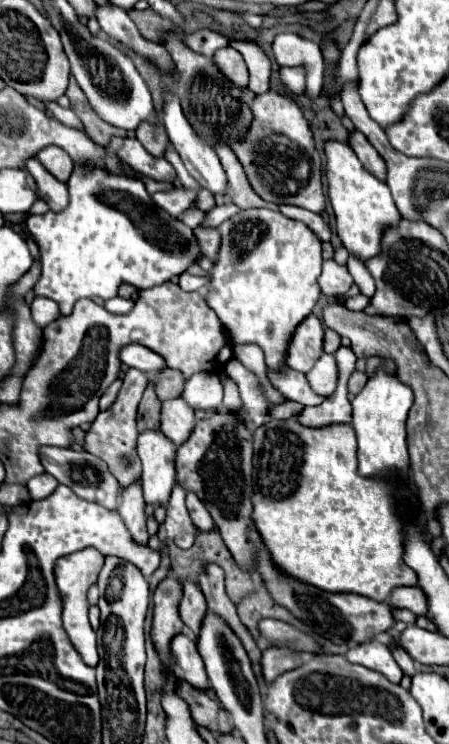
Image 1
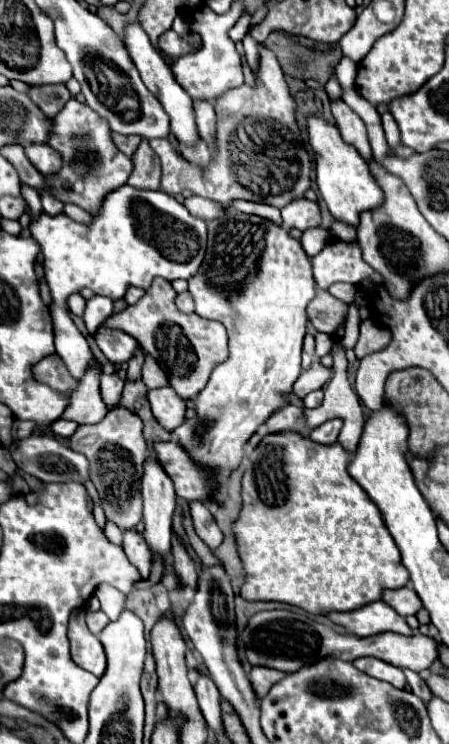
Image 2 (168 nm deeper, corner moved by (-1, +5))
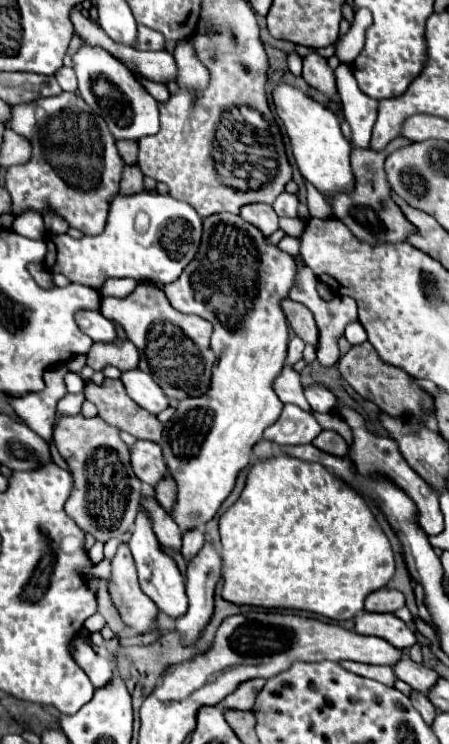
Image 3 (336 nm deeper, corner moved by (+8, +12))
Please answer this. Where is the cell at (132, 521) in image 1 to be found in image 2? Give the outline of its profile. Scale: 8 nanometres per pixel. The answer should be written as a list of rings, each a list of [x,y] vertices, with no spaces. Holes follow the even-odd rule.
[[[135,529],[125,531],[123,533],[123,551],[127,555],[127,559],[131,561],[131,565],[135,565],[141,573],[141,579],[149,579],[149,571],[151,571],[151,551],[147,549],[147,543],[143,539],[143,535],[139,535]]]

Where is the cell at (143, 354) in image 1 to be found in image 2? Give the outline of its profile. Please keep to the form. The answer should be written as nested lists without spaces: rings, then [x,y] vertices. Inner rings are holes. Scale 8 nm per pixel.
[[[99,327],[99,331],[95,333],[95,343],[103,351],[103,355],[115,365],[127,363],[133,357],[135,349],[139,347],[139,343],[125,331],[109,327]]]

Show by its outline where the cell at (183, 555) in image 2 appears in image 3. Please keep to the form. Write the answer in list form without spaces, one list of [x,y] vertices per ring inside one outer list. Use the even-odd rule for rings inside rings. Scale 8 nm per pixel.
[[[142,498],[142,508],[146,508],[150,512],[150,518],[154,524],[154,534],[160,540],[160,544],[166,548],[172,548],[172,550],[180,550],[182,548],[182,530],[172,520],[172,516],[164,508],[158,508],[158,502],[154,498]]]

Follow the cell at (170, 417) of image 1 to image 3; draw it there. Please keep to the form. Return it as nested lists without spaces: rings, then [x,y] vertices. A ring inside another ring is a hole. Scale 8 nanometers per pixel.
[[[130,370],[122,372],[120,380],[124,382],[124,388],[130,398],[150,414],[158,416],[162,410],[168,408],[168,398],[164,396],[164,390],[152,380],[150,374],[142,370]]]

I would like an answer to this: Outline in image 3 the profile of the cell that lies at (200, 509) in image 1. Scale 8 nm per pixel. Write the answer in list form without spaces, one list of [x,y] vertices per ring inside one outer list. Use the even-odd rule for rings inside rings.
[[[186,530],[184,532],[184,544],[182,544],[182,556],[190,560],[194,554],[200,552],[200,548],[206,544],[206,536],[200,530]]]

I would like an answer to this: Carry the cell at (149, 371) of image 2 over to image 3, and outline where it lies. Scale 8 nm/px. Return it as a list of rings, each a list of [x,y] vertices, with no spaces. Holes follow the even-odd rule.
[[[114,340],[114,344],[96,344],[88,352],[88,366],[94,370],[104,370],[106,366],[116,366],[122,372],[138,368],[138,348],[130,340]]]

